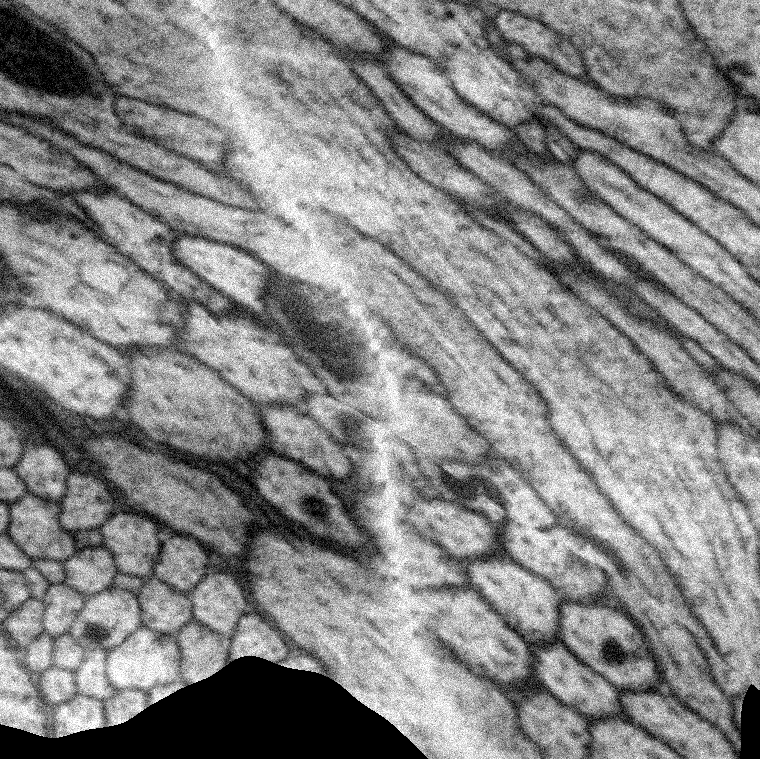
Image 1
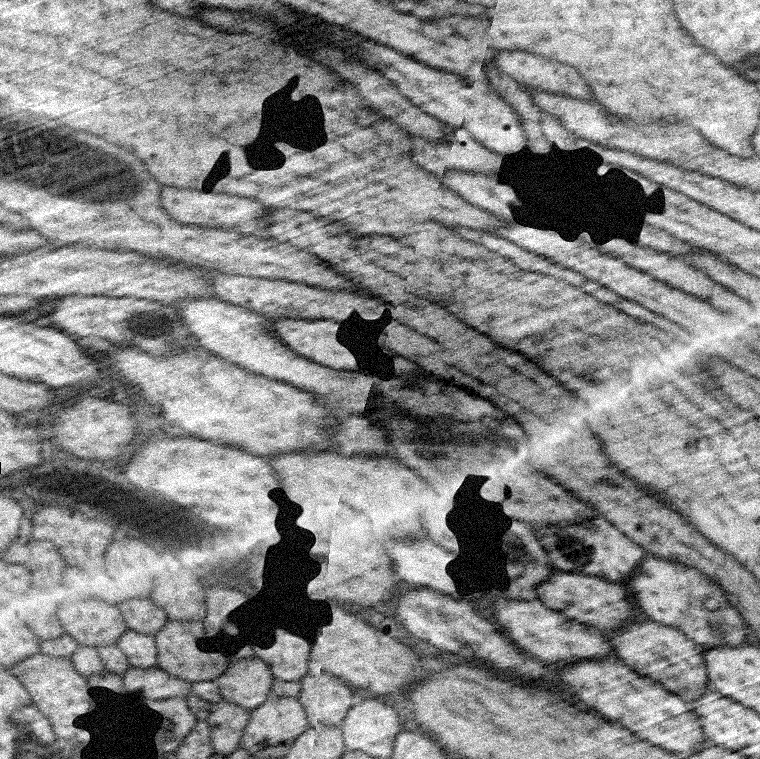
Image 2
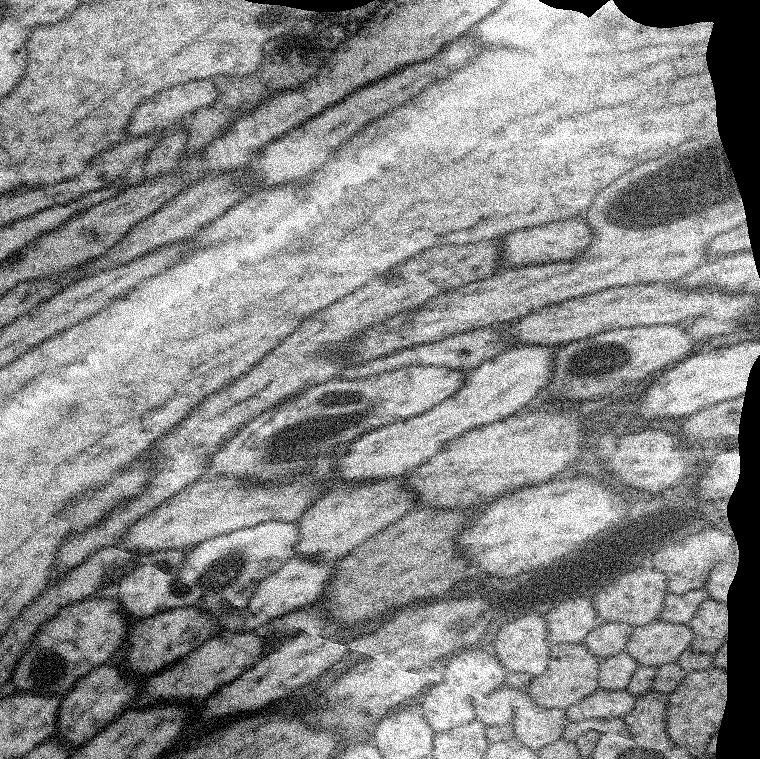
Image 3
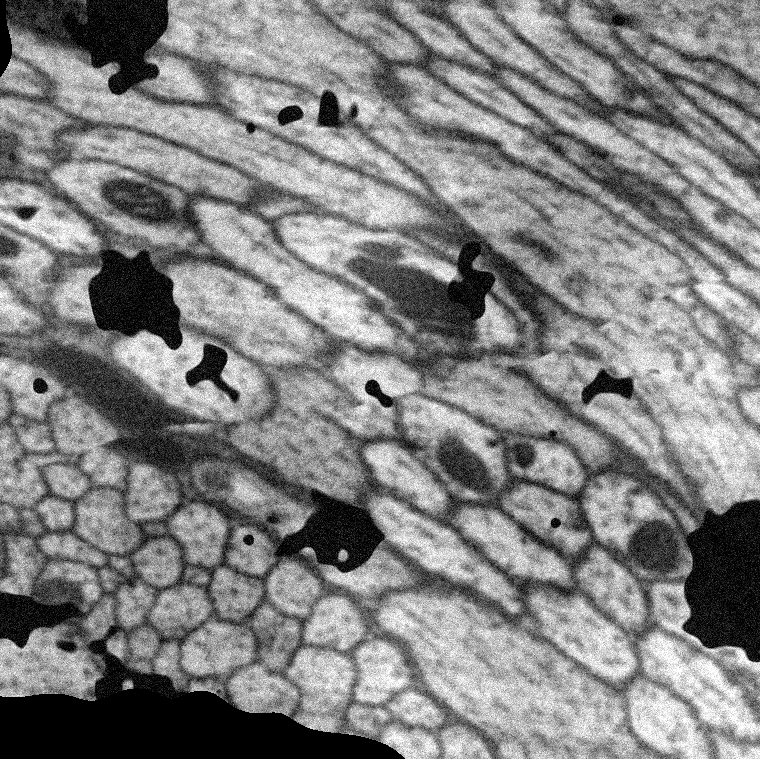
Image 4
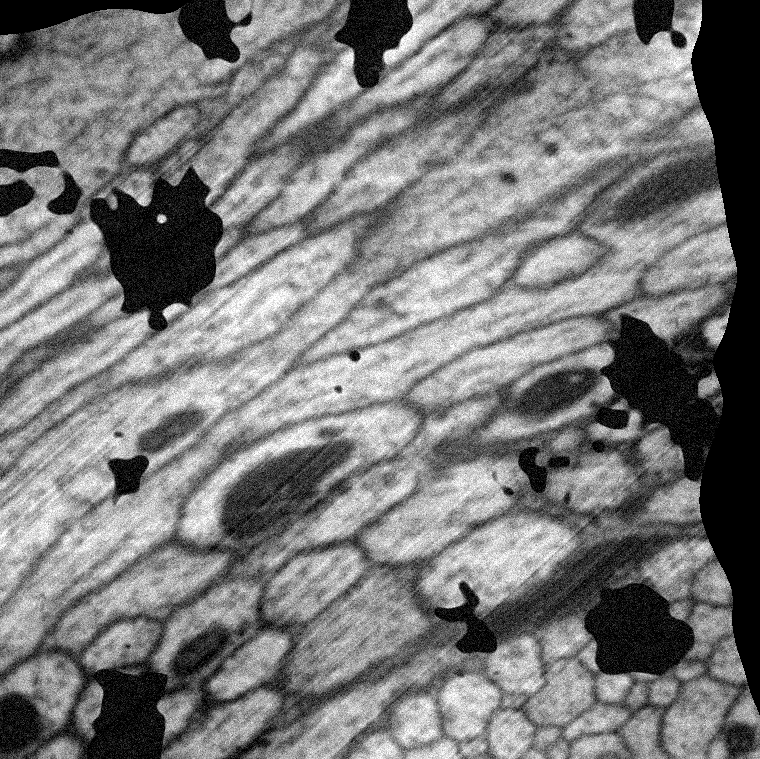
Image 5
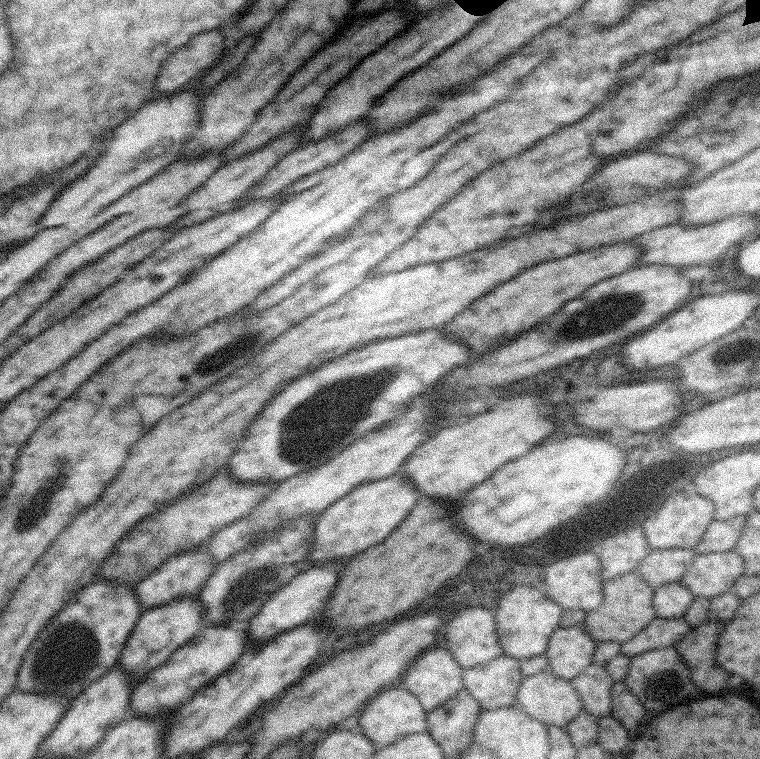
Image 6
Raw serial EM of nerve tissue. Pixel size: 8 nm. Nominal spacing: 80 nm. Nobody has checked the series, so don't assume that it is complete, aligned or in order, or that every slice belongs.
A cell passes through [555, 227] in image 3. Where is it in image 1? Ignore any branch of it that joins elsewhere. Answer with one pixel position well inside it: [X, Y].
[183, 134]

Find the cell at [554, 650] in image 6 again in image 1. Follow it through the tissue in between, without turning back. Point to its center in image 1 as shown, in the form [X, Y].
[89, 570]

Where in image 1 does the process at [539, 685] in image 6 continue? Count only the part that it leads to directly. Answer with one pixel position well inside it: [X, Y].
[106, 619]

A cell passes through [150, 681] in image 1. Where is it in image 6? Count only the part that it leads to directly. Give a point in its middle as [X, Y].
[510, 734]

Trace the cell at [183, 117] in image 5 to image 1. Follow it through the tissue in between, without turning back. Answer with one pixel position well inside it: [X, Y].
[532, 36]

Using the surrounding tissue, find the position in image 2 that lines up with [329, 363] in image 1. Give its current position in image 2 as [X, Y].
[417, 452]

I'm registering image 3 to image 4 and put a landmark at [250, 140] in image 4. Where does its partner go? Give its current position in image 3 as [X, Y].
[481, 295]

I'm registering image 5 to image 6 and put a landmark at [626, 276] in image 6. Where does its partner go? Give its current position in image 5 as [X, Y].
[567, 358]

